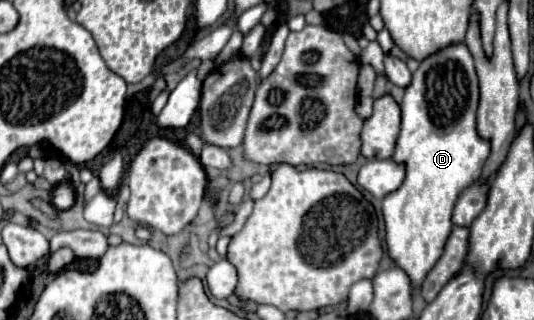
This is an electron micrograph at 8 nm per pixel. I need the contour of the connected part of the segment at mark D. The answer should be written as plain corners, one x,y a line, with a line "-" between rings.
465,44
449,46
419,62
411,84
405,88
405,96
401,102
401,134
393,160
403,162
403,166
407,166
407,174
403,186
383,198
381,210
385,220
387,254
395,262
395,266
399,266
411,278
411,288
415,292
419,288
419,282
423,282
423,278
427,276
427,270
431,270
431,266
435,266
435,262
439,260
439,254
443,254
443,246
453,228
451,214
459,194
467,190
467,186
479,182
483,164
489,156
489,142
479,138
475,130
477,102
479,86
475,64

